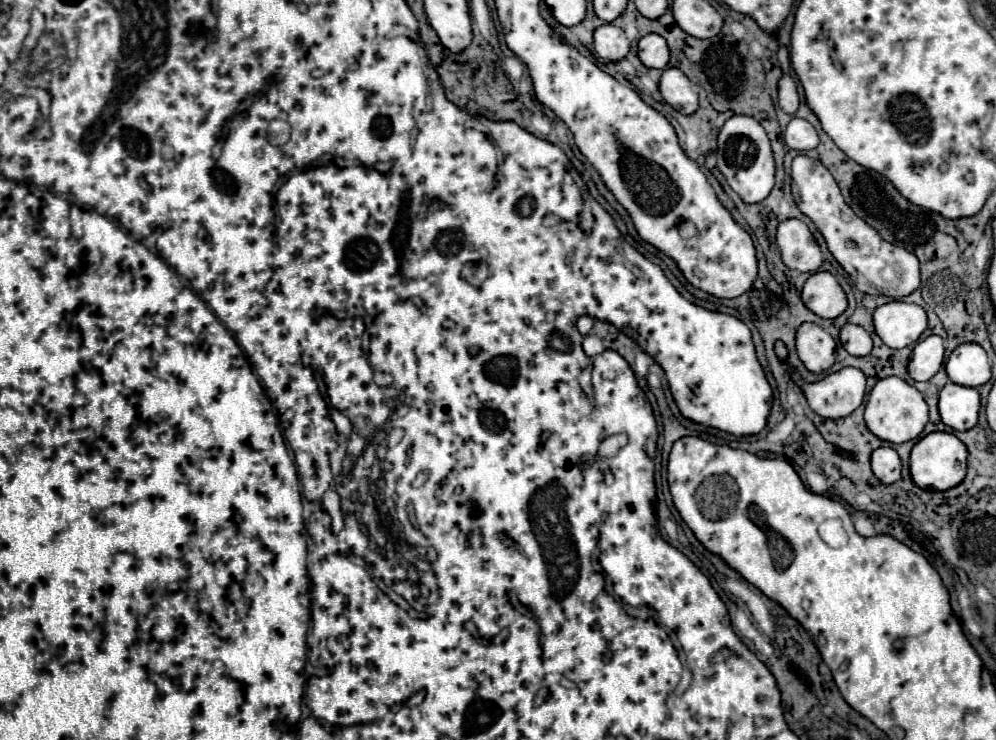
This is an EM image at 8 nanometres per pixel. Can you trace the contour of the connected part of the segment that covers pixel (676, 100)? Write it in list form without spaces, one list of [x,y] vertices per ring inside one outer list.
[[[669,68],[663,72],[659,90],[661,90],[663,100],[681,114],[693,114],[699,106],[699,96],[691,88],[689,78],[677,68]]]

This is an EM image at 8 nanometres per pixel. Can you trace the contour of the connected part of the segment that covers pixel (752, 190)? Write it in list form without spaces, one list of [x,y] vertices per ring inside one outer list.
[[[731,116],[719,132],[719,150],[717,150],[717,168],[727,178],[729,186],[749,204],[761,202],[769,196],[775,184],[775,160],[771,142],[763,126],[751,116]]]

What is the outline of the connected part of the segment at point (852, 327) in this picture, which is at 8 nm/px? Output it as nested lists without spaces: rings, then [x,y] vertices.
[[[845,324],[841,328],[841,344],[851,356],[867,356],[873,348],[873,340],[869,332],[857,324]]]

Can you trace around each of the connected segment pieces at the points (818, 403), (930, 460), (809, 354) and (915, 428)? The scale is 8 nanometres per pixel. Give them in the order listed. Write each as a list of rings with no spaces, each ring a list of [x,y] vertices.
[[[841,368],[839,372],[833,372],[827,375],[821,380],[821,382],[805,382],[797,372],[791,374],[791,380],[801,388],[803,396],[807,398],[811,410],[815,414],[819,414],[821,418],[843,418],[843,416],[849,416],[853,410],[857,410],[863,402],[863,396],[865,396],[865,374],[859,370],[859,368]]]
[[[931,432],[921,438],[911,450],[911,476],[919,488],[925,490],[949,490],[963,482],[967,470],[967,446],[949,432]]]
[[[805,322],[797,330],[797,354],[811,372],[825,372],[835,362],[835,340],[825,328]]]
[[[897,376],[881,378],[869,392],[869,400],[865,404],[865,424],[877,438],[885,442],[899,444],[899,442],[915,440],[923,432],[927,420],[929,420],[927,402],[923,400],[921,392],[903,378]]]

